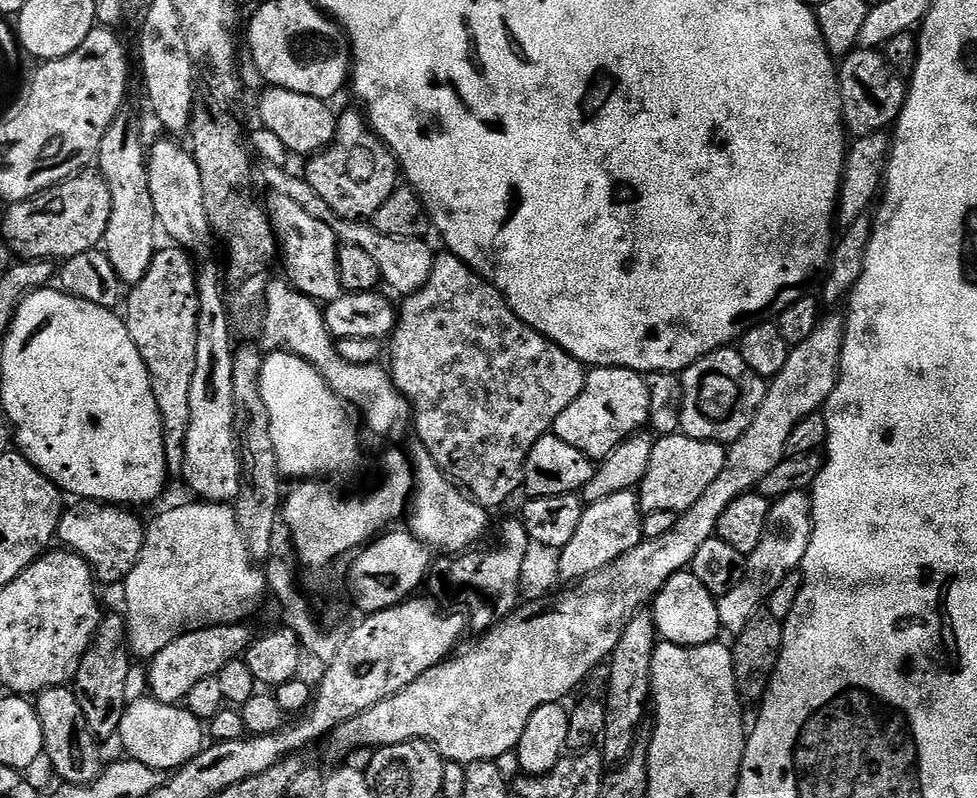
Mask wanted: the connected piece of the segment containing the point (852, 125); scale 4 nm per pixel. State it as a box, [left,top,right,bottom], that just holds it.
[838,47,908,137]

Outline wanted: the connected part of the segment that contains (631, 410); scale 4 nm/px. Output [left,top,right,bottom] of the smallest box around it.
[554,367,649,462]

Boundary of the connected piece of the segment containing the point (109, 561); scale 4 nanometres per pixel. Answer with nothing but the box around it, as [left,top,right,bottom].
[58,500,145,585]

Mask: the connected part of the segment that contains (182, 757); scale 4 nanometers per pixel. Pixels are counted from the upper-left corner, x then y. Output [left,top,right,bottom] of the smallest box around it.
[119,698,206,770]

